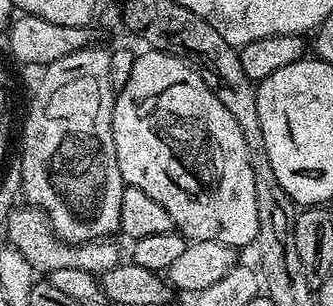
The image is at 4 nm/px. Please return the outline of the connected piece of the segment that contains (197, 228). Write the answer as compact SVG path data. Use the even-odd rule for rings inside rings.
M139 52L135 56L132 75L128 75L128 83L117 90L114 99L112 139L123 182L156 199L172 215L175 230L190 241L253 246L258 239L256 179L252 175L252 163L248 163L248 143L244 143L240 123L216 99L207 78L193 64L172 53L153 52Z

